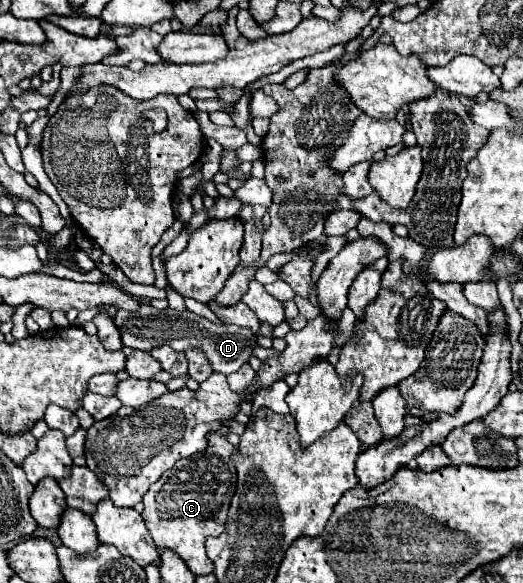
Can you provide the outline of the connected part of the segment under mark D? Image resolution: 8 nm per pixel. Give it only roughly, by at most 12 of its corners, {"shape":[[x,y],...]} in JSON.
{"shape":[[148,303],[118,311],[124,347],[200,347],[224,375],[250,359],[254,335]]}

